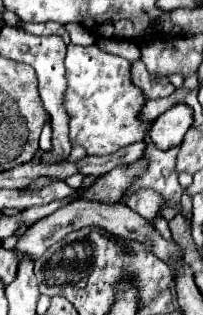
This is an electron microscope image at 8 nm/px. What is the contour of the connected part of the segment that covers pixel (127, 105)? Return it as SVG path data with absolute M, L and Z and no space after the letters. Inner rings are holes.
M68 44L66 54L66 110L70 114L70 140L78 142L92 156L112 154L122 146L144 140L150 122L140 122L138 114L144 106L142 90L130 80L130 62L102 52L98 46Z

